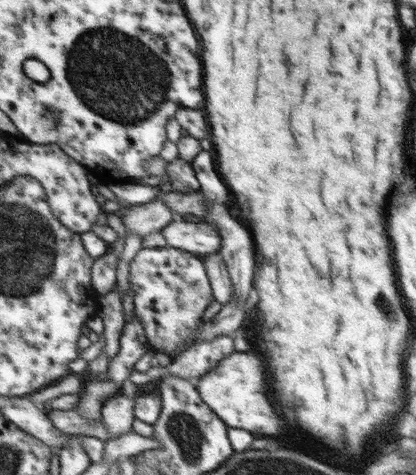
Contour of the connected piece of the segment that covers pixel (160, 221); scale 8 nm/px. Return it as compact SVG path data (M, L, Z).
M160 198L144 205L132 206L123 212L122 220L126 230L136 232L145 238L151 236L153 232L159 232L169 222L176 219L171 207Z

